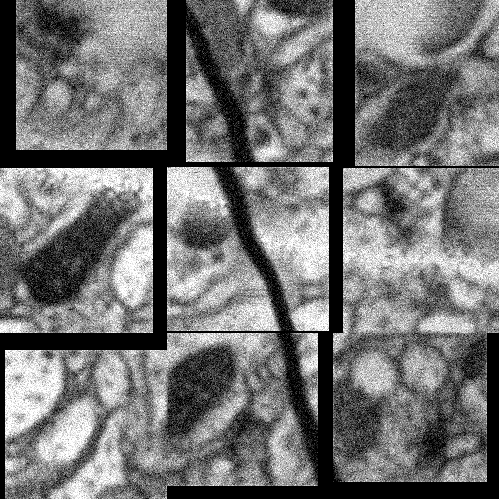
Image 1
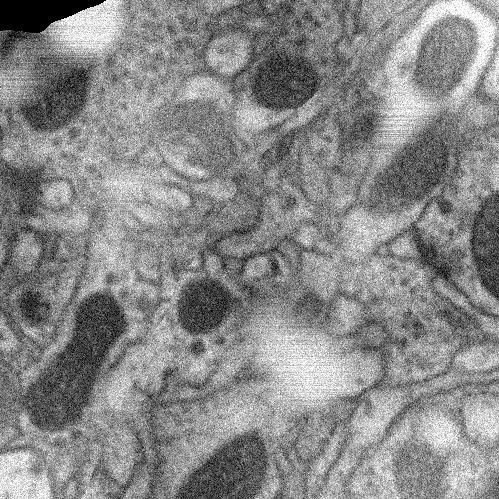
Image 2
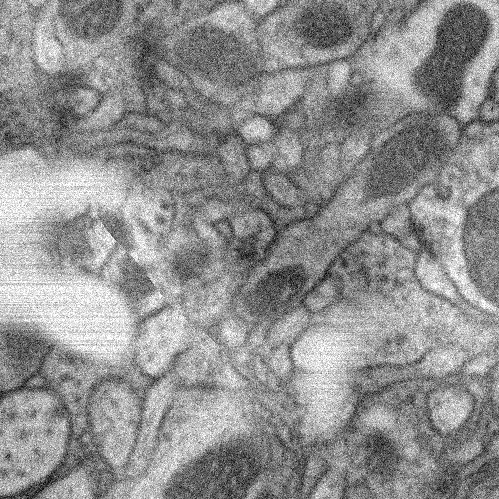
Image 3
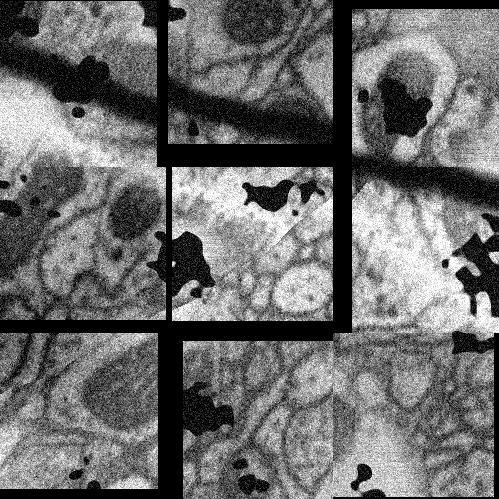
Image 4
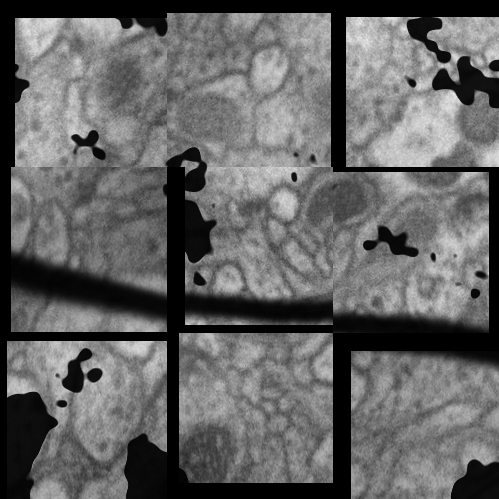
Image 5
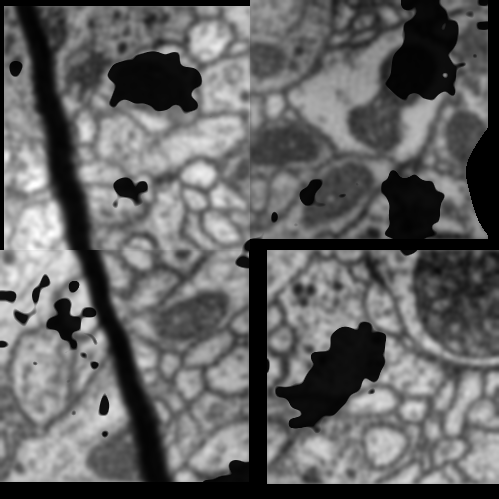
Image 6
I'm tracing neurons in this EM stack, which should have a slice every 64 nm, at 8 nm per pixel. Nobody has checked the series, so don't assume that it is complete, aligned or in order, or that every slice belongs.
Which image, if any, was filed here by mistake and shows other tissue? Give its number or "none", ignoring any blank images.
none

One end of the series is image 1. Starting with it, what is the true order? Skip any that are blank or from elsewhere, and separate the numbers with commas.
1, 2, 4, 3, 6, 5

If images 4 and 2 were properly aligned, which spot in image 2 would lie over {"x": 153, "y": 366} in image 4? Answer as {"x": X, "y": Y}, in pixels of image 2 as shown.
{"x": 233, "y": 472}

